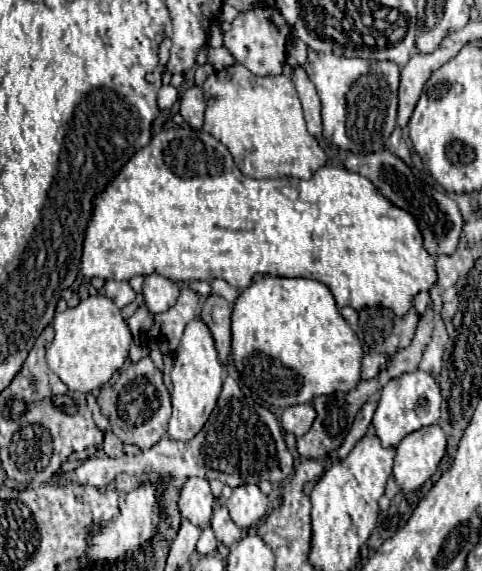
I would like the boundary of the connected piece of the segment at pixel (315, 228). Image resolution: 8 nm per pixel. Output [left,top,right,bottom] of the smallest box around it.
[80,124,436,316]

